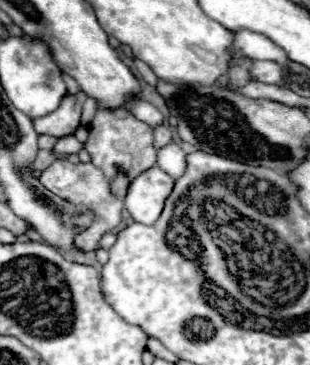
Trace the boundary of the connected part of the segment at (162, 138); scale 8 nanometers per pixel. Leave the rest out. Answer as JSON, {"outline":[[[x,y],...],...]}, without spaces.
{"outline":[[[158,126],[158,128],[154,128],[154,146],[156,146],[156,150],[158,148],[164,148],[166,144],[170,144],[174,140],[174,134],[172,134],[172,130],[168,128],[168,126]]]}

